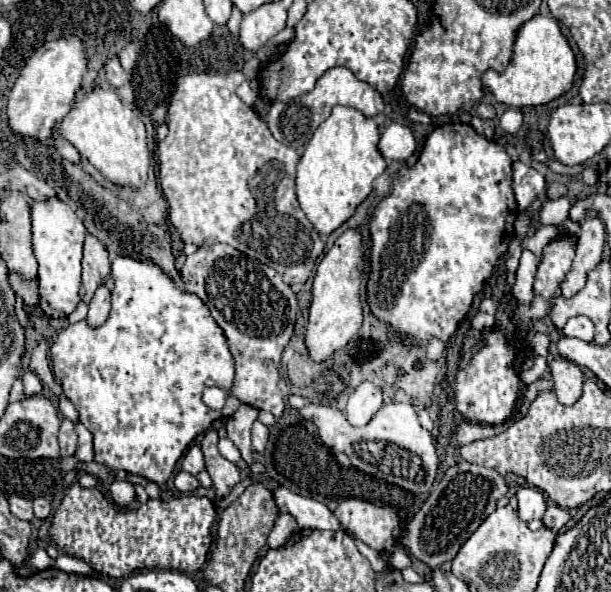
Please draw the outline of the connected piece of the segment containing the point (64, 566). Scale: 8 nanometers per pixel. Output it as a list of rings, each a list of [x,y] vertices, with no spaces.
[[[60,554],[56,558],[56,568],[62,572],[68,572],[68,574],[82,574],[82,576],[92,574],[92,568],[84,560],[74,558],[74,556],[66,556],[66,554]]]

